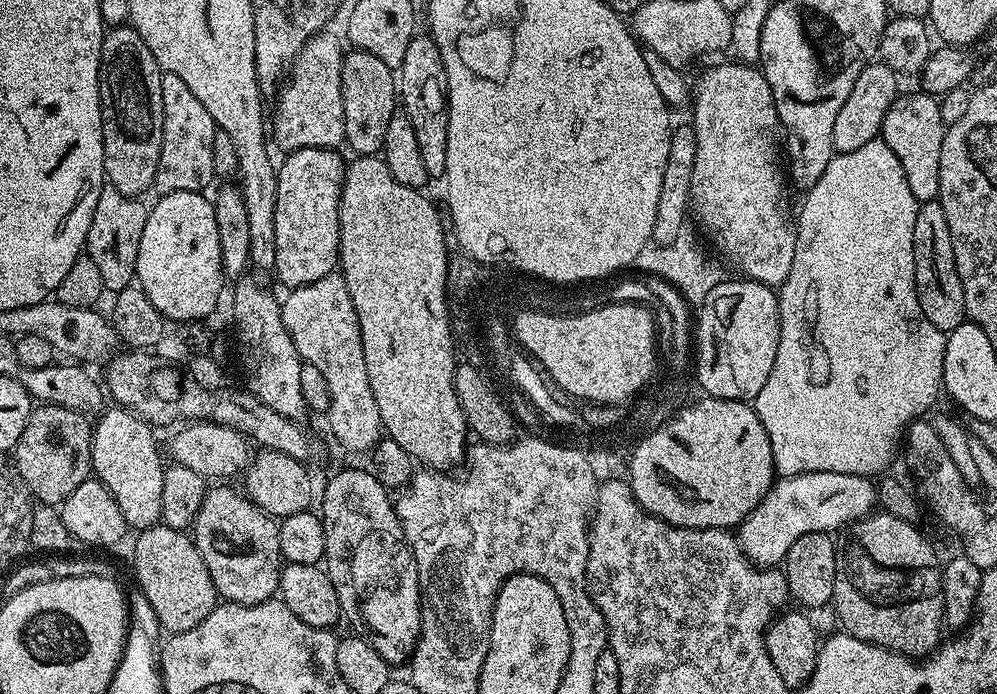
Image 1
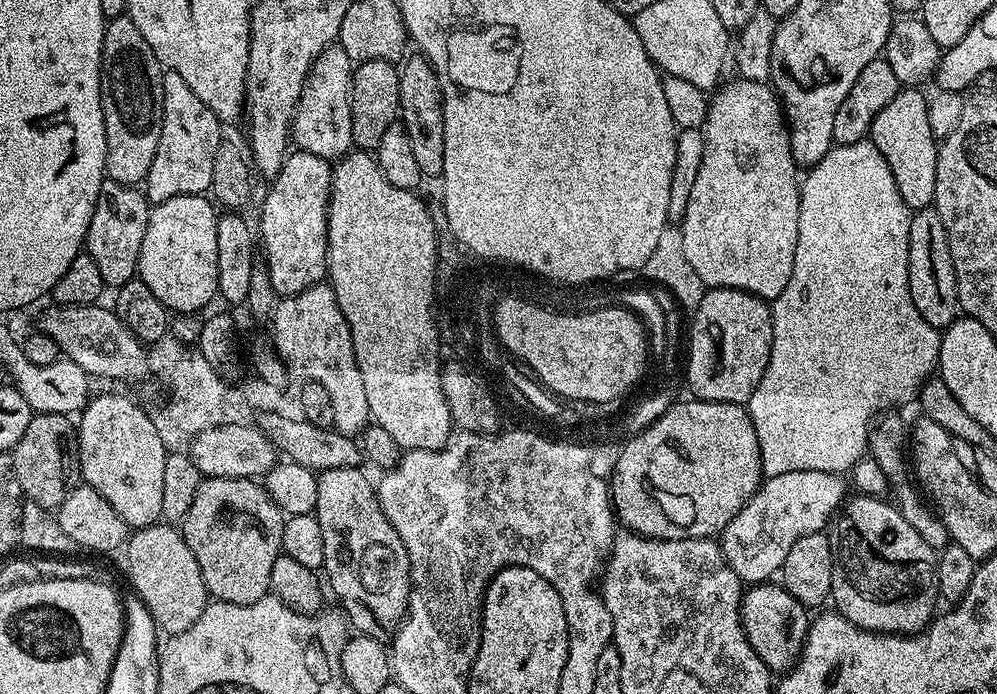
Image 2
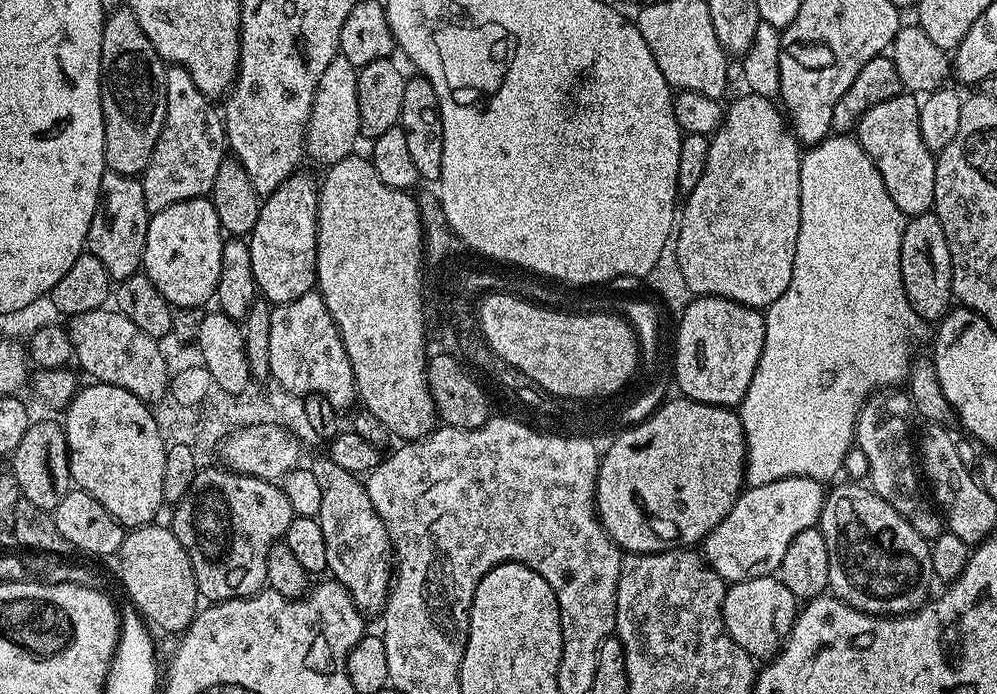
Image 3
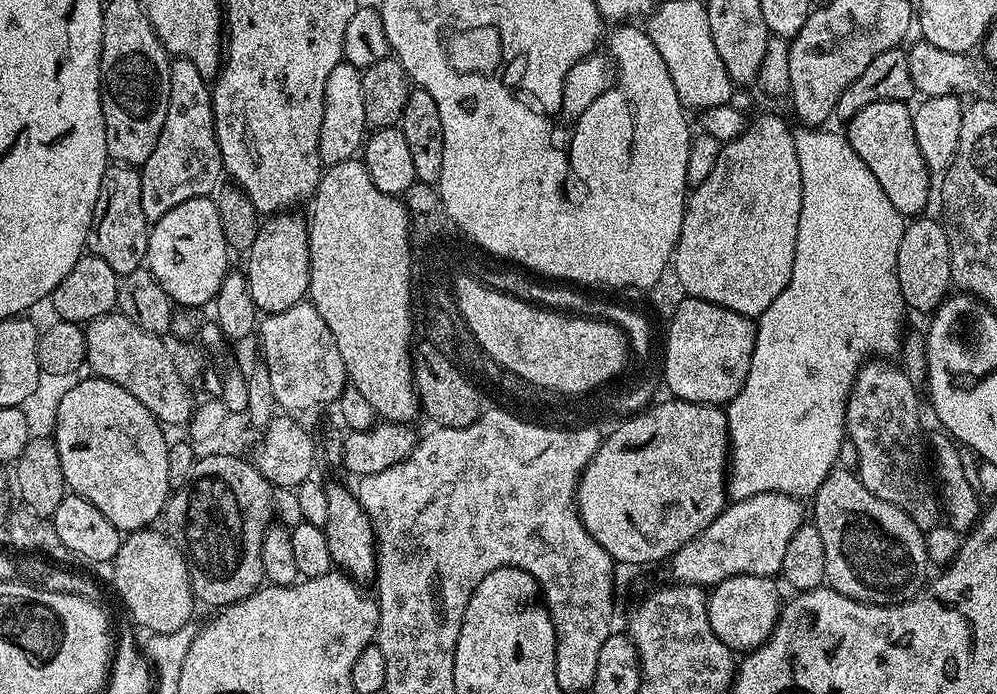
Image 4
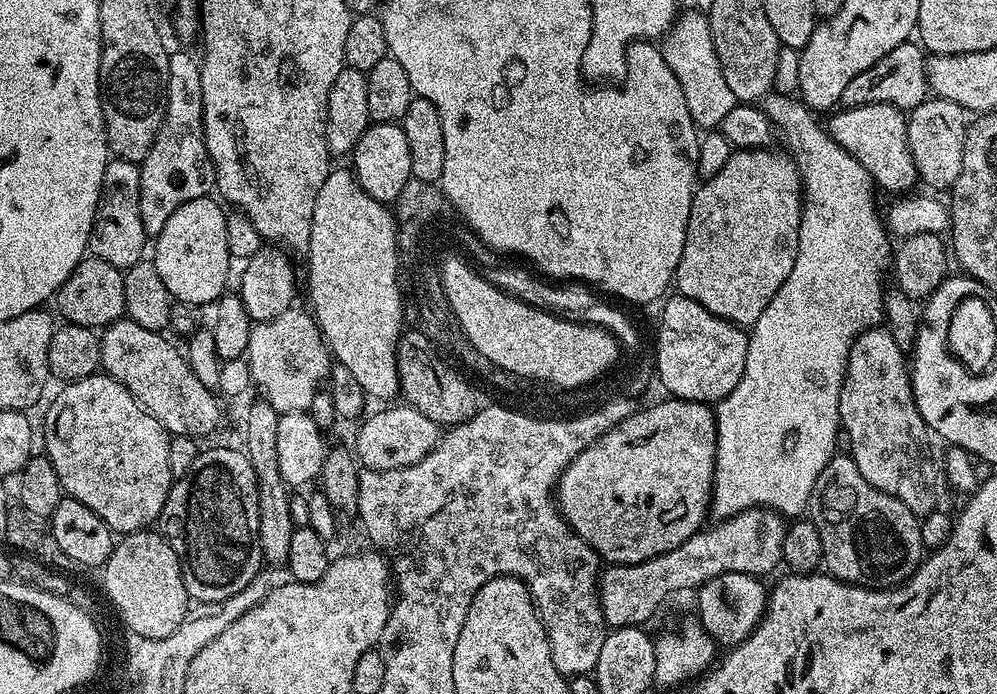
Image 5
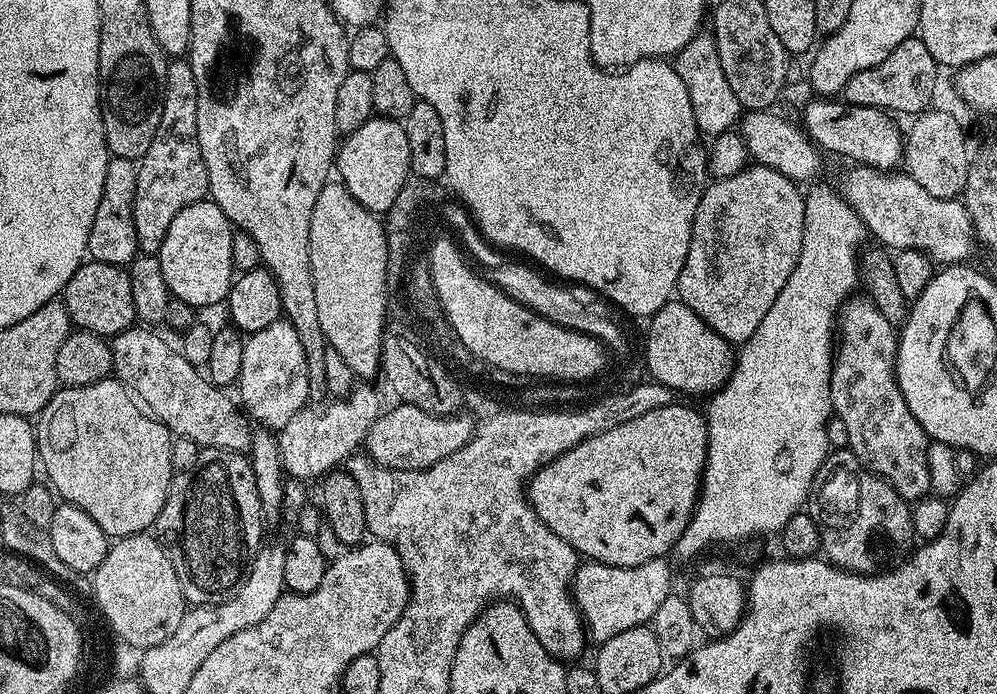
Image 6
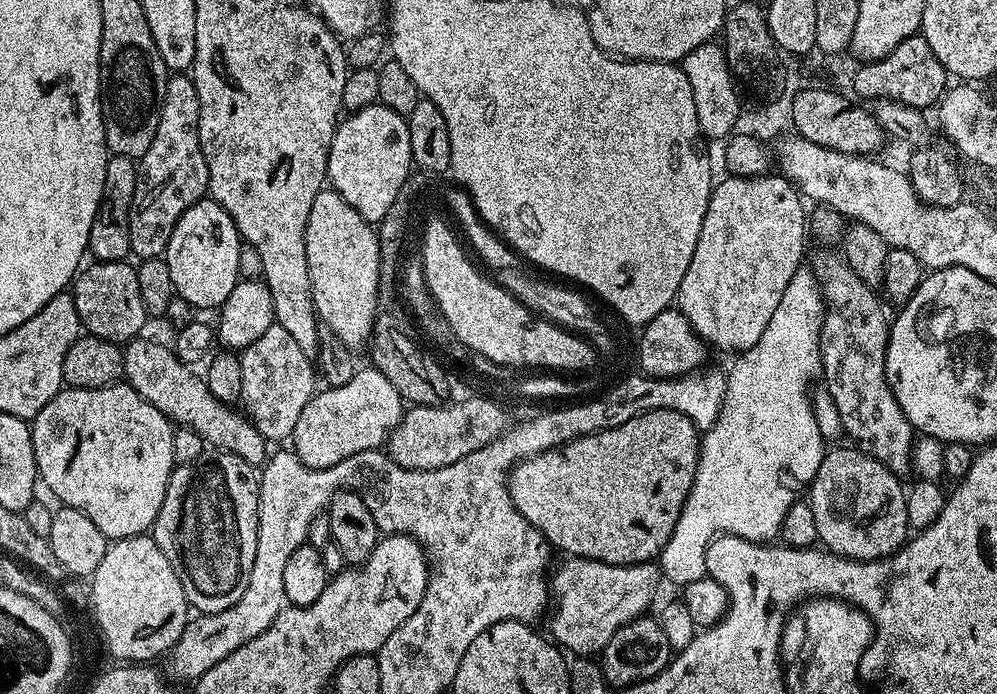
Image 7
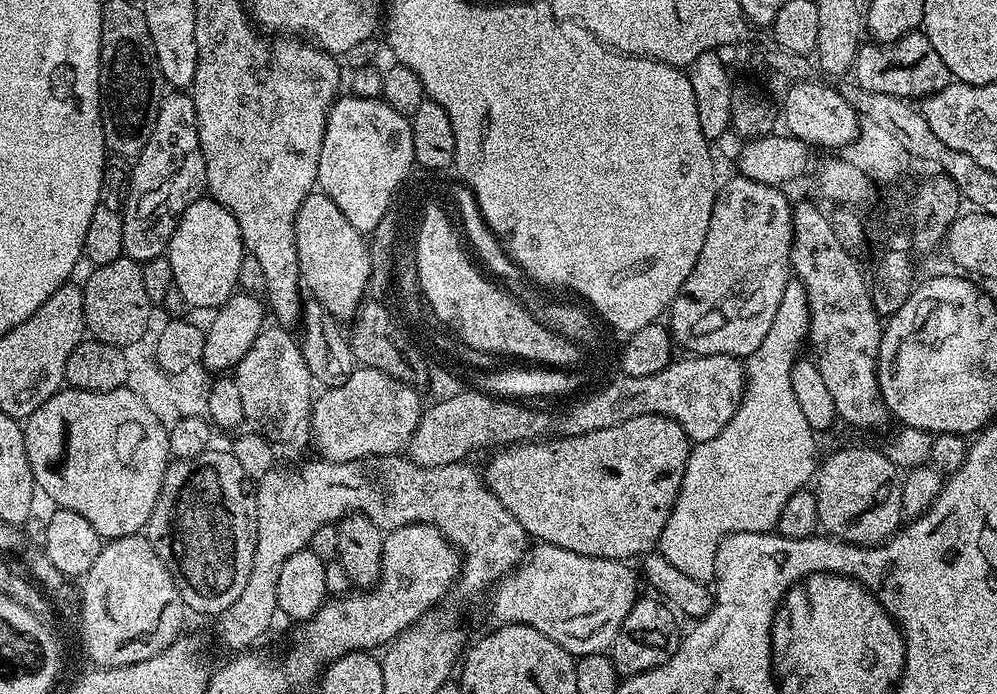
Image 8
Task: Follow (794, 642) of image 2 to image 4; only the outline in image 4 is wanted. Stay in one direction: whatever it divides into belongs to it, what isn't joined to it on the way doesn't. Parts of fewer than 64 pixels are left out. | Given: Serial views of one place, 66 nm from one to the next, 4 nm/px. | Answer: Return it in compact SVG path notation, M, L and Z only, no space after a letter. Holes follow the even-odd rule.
M731 576L707 593L710 630L733 653L744 654L767 642L782 607L781 585L776 582L771 576Z

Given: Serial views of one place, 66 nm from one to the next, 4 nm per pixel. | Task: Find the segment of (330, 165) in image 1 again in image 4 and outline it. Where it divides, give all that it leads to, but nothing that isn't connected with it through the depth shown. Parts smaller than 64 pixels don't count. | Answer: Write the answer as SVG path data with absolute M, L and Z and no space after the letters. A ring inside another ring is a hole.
M289 210L269 215L258 230L258 238L254 238L254 246L246 253L248 268L248 289L250 298L254 298L257 313L267 314L290 310L290 306L301 303L307 297L310 286L310 246L308 245L308 220L299 216L299 211Z

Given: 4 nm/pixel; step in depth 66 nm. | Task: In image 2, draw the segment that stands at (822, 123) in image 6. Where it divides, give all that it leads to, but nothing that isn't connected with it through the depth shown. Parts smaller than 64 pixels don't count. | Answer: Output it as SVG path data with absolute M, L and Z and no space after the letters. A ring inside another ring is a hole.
M916 86L901 87L894 102L882 106L870 133L873 146L880 151L882 158L886 158L886 166L890 166L890 174L894 174L898 194L902 194L912 210L927 208L935 201L934 182L938 174L938 138L930 128L929 97L920 91Z

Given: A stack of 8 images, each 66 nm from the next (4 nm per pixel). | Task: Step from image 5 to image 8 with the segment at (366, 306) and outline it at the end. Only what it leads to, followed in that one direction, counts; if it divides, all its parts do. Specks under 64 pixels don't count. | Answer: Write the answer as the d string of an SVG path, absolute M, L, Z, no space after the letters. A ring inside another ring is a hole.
M314 190L298 210L298 218L294 222L294 238L298 246L300 278L303 287L312 291L311 299L317 300L341 322L355 317L367 290L365 276L367 263L371 260L365 233L350 226L346 214L334 206L325 192Z

